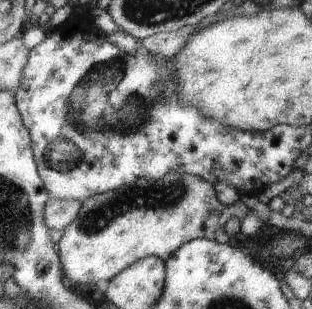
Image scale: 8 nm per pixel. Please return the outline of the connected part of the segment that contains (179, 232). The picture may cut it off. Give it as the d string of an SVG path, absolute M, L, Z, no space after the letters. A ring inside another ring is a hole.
M170 172L159 181L139 179L134 184L123 185L119 189L95 195L83 201L79 217L64 228L59 243L59 258L62 259L63 273L73 287L82 290L94 290L118 276L135 261L143 257L159 257L165 263L183 245L198 238L210 241L231 243L231 237L224 231L224 226L231 217L243 220L250 210L241 200L233 205L222 205L216 197L216 189L209 182L197 175Z

